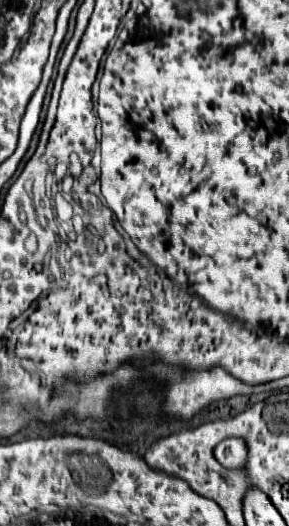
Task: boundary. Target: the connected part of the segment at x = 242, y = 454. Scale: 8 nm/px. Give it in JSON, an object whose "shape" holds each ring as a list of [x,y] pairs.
{"shape":[[[229,437],[223,439],[217,447],[215,447],[215,459],[231,471],[245,471],[247,467],[247,441],[241,437]]]}

